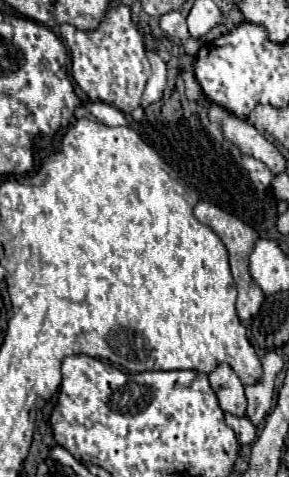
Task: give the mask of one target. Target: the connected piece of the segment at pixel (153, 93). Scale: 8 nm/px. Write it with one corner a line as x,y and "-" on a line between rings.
146,49
146,57
152,65
152,77
148,79
148,85
144,89
144,95
142,95
142,107
148,107
150,103
162,99
164,95
164,87
166,87
166,63
158,57
156,51
152,49

